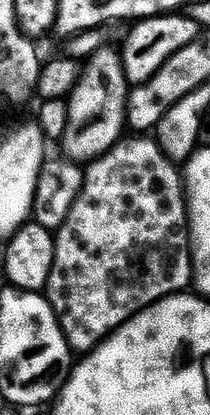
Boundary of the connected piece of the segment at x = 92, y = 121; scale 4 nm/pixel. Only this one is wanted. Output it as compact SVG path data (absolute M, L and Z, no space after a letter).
M102 47L86 58L74 91L66 98L68 125L61 140L62 156L74 163L90 163L119 144L127 125L129 86L118 48Z

